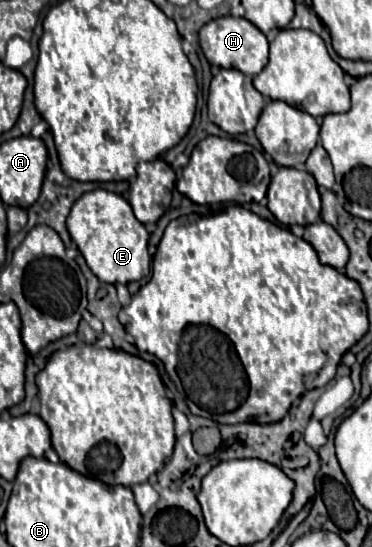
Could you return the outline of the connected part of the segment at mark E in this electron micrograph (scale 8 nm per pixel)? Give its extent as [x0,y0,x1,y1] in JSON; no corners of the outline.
[67,190,152,284]

